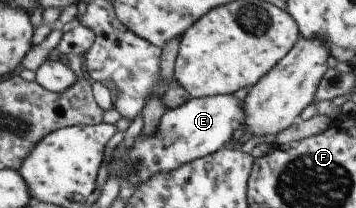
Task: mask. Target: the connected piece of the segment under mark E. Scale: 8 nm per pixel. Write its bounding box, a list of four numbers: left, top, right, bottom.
[108,96,246,190]

